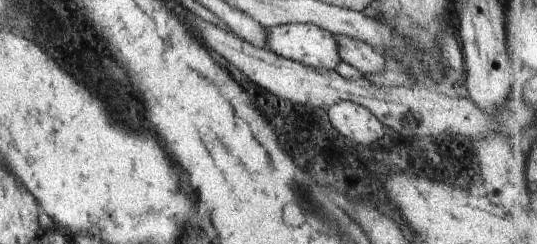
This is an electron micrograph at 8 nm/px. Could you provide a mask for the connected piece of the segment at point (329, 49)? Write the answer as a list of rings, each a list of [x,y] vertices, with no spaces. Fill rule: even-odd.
[[[312,23],[266,28],[266,49],[310,68],[335,69],[341,62],[335,36]]]

